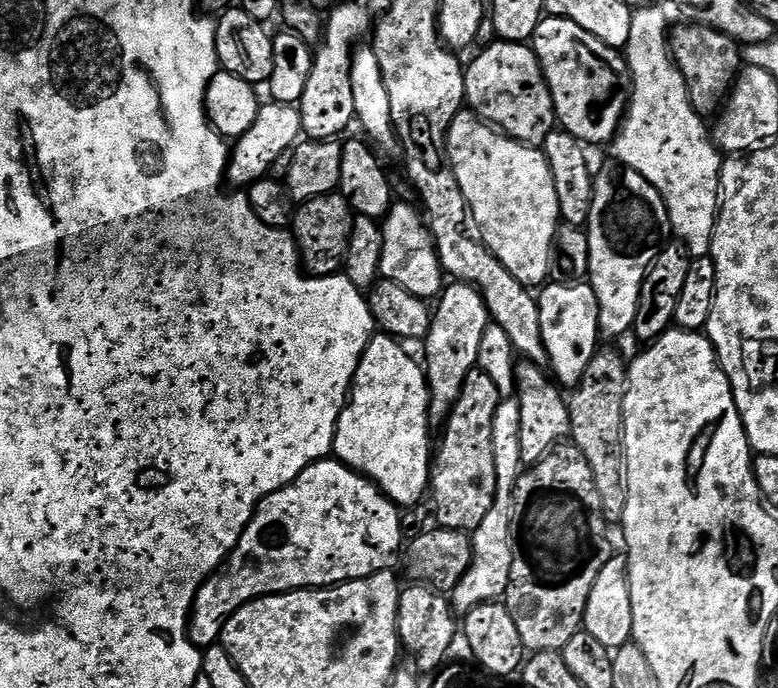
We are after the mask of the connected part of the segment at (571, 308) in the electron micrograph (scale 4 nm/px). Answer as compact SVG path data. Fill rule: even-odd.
M587 282L552 283L545 283L538 292L542 342L546 342L548 364L555 379L561 385L575 386L586 374L586 366L590 366L590 362L596 357L596 343L602 340L598 298L592 285Z

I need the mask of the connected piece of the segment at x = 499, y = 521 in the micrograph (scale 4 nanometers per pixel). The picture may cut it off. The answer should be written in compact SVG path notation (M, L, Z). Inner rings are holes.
M514 398L501 399L498 410L494 410L494 478L496 479L496 493L494 494L494 506L486 510L486 518L471 533L472 537L472 561L470 570L458 582L458 586L452 589L450 599L452 607L457 613L467 614L483 604L499 601L508 589L510 582L510 566L514 566L514 546L512 545L512 527L514 526L514 490L518 486L518 478L523 474L526 465L522 462L522 410L520 404Z

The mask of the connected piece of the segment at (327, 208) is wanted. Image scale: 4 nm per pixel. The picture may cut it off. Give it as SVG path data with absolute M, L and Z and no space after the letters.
M339 191L310 198L297 207L290 231L296 237L296 246L300 250L303 267L311 275L335 276L343 269L344 259L348 256L353 219L353 210Z

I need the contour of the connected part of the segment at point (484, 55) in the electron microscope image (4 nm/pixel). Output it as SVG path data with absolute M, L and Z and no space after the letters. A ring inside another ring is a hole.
M500 40L479 49L480 53L466 64L465 101L467 107L479 116L485 124L492 125L503 135L516 140L519 144L543 145L544 140L557 127L554 98L550 94L550 86L544 77L542 66L534 54L534 50L527 43L515 40Z

